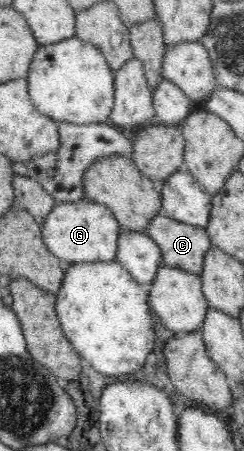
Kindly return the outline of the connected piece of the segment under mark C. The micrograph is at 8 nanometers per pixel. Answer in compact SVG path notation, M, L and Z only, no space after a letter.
M159 213L147 223L145 233L153 238L161 248L162 264L187 270L189 273L200 276L200 271L203 269L204 254L213 246L205 228L184 224L171 219L164 213Z

